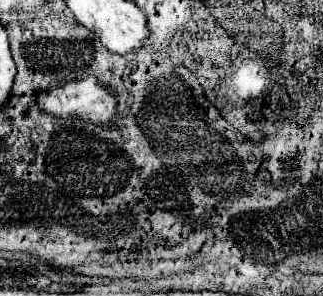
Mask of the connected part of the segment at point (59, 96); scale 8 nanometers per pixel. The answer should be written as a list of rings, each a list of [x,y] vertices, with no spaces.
[[[86,77],[40,91],[38,107],[56,117],[86,117],[90,123],[108,125],[116,109],[116,99],[96,77]]]

